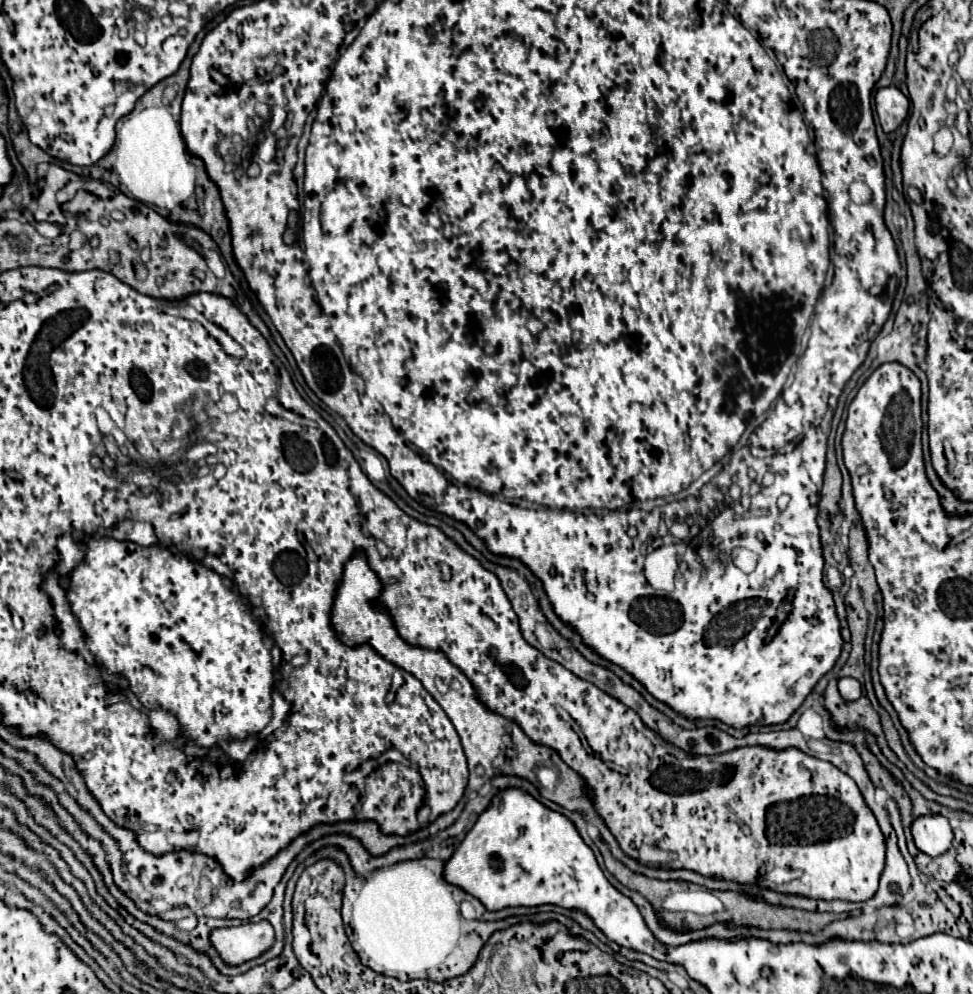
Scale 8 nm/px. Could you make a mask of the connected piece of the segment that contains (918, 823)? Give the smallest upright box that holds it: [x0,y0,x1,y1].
[911,815,953,857]

